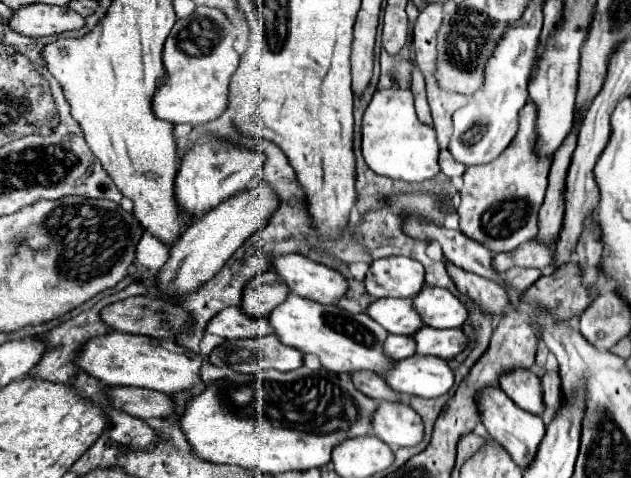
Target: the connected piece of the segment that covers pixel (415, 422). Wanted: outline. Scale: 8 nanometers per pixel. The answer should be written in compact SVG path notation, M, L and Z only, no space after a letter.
M378 402L376 416L372 416L372 432L392 450L414 446L424 436L420 414L406 402Z

